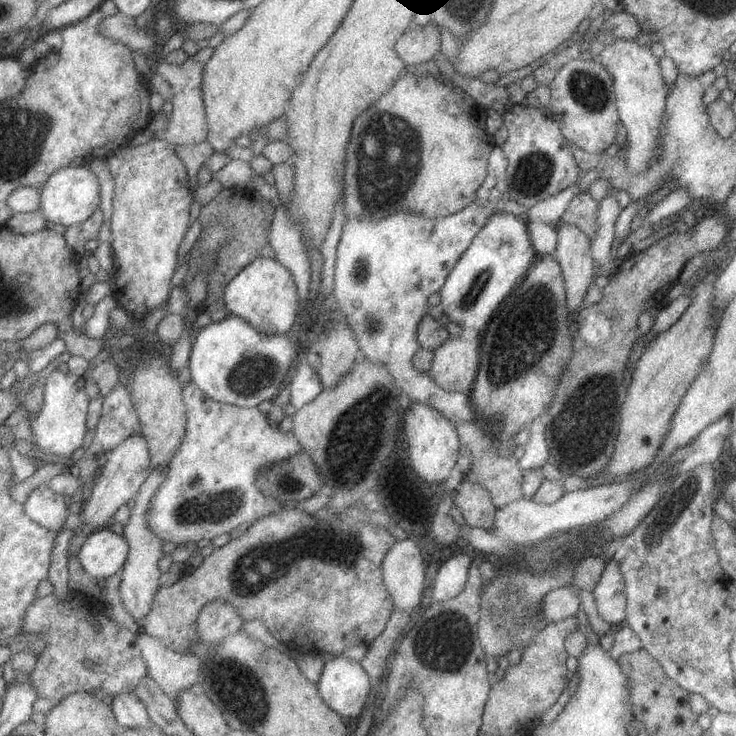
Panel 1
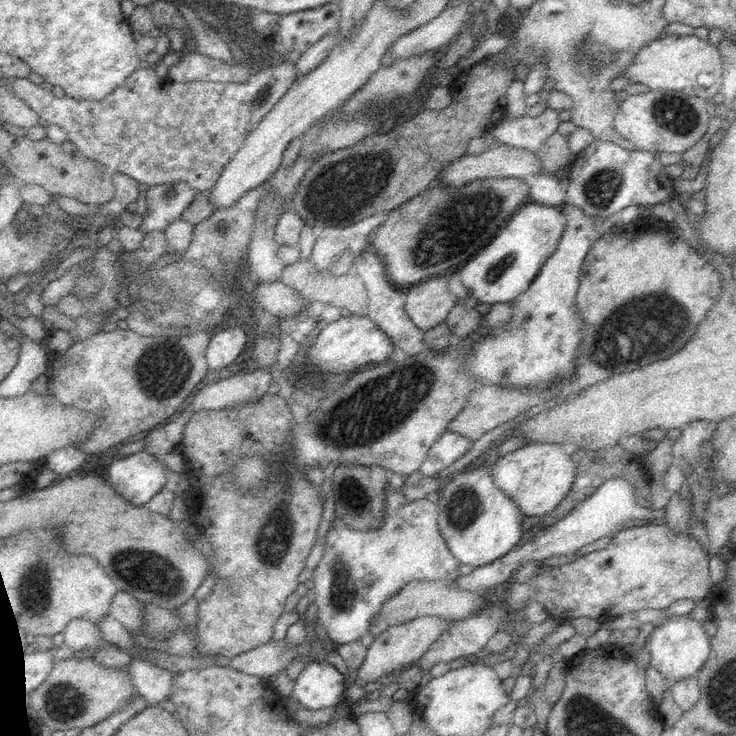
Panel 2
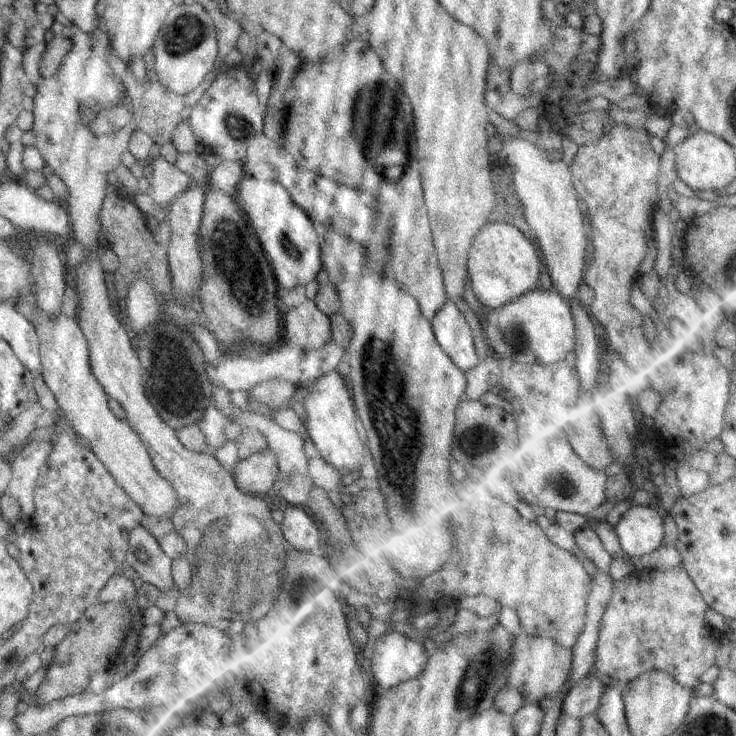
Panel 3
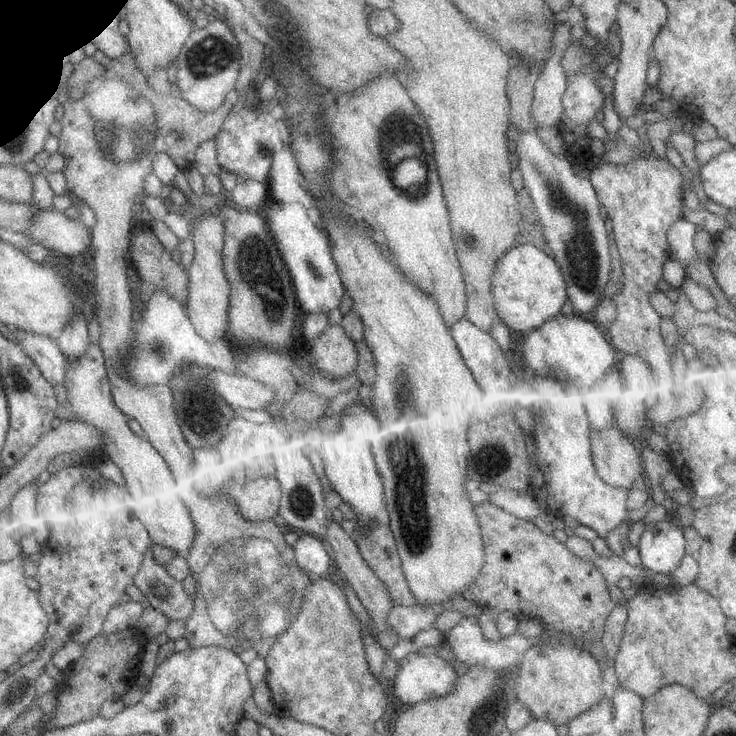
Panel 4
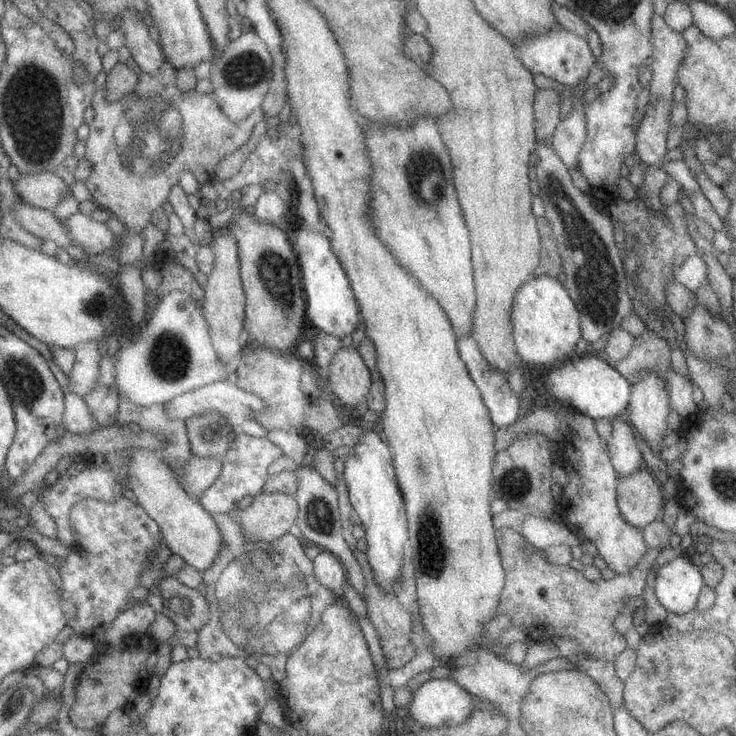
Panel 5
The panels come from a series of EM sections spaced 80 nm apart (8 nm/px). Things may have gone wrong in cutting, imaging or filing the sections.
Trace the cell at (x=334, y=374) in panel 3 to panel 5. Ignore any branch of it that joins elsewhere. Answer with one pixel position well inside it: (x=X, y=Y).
(x=369, y=474)

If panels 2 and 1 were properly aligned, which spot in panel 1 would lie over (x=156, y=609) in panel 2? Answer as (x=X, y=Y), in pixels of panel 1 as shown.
(x=209, y=698)

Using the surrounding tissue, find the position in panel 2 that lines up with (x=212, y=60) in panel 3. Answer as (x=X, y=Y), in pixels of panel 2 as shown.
(x=660, y=151)

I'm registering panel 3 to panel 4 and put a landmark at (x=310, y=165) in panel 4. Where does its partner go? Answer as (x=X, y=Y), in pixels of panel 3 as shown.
(x=289, y=145)

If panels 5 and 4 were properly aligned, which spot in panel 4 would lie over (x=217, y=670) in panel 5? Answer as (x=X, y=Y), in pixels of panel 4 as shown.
(x=208, y=660)

